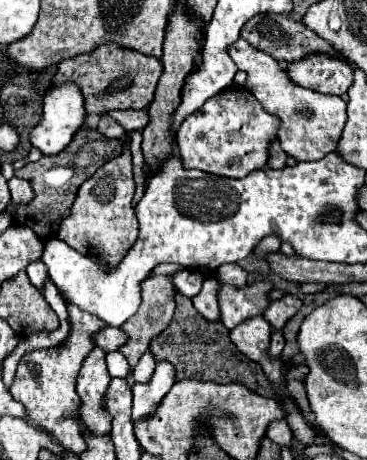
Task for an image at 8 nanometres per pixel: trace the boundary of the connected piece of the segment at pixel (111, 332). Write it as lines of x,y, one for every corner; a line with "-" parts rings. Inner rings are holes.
106,327
94,335
94,343
104,347
104,351
118,351
128,341
128,335
120,327

